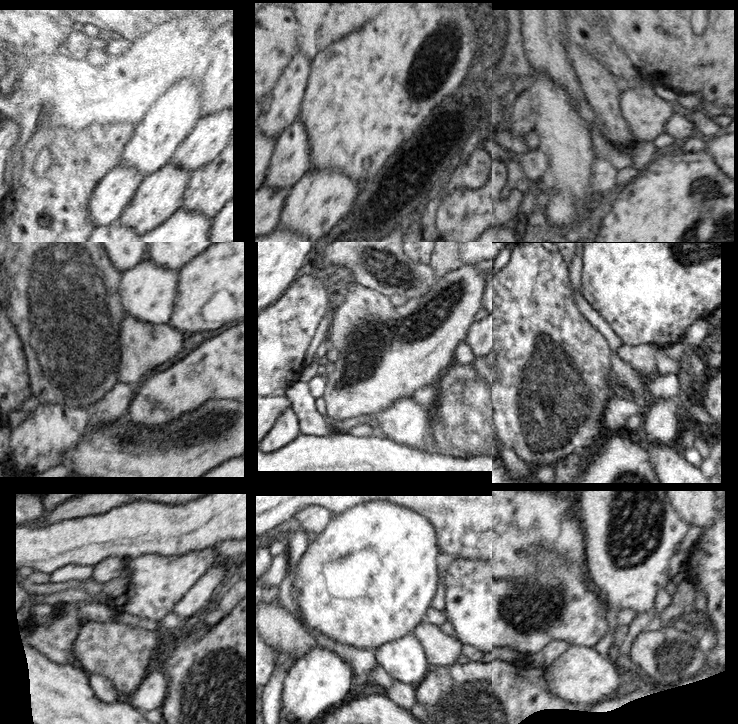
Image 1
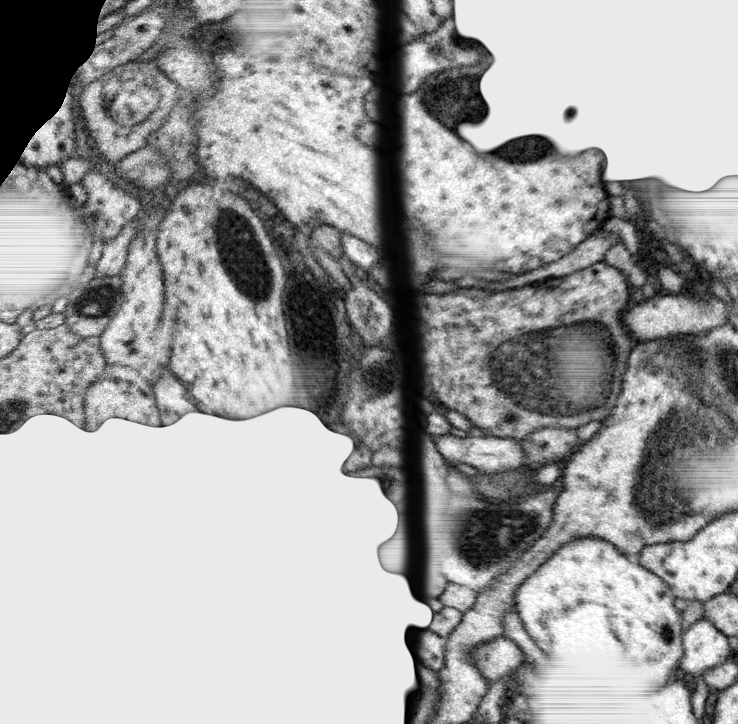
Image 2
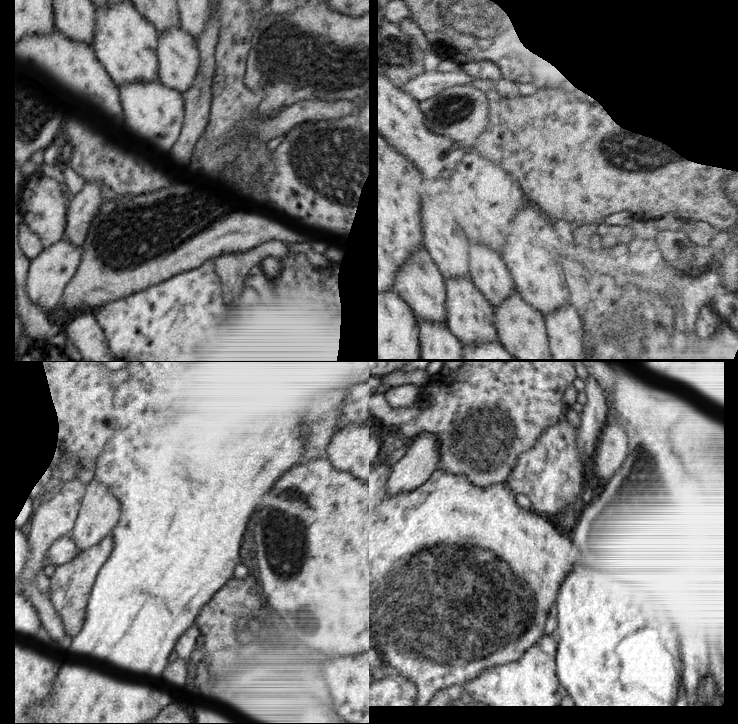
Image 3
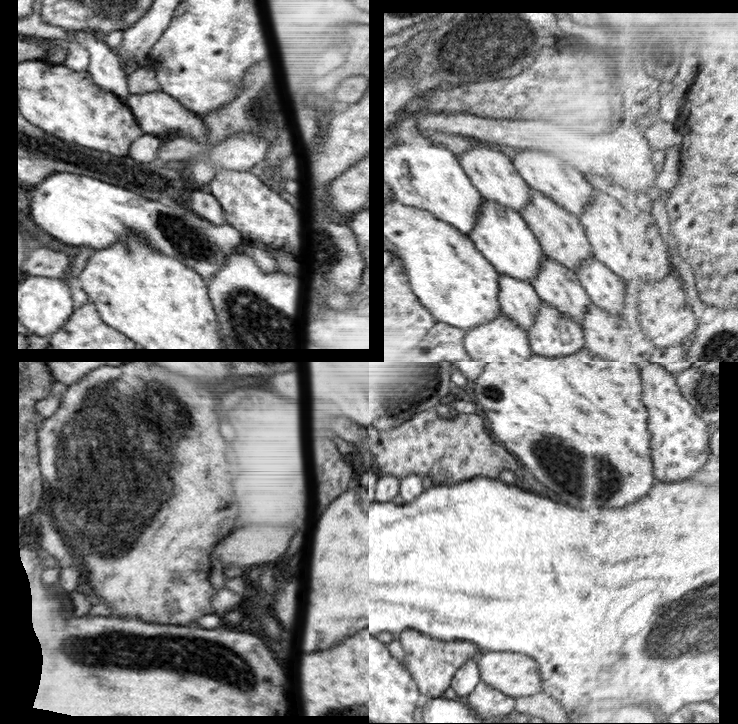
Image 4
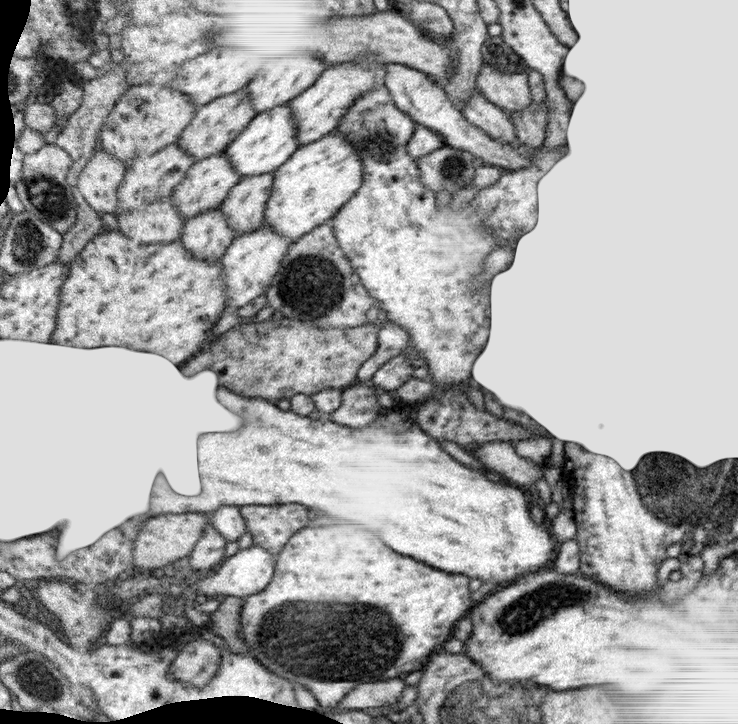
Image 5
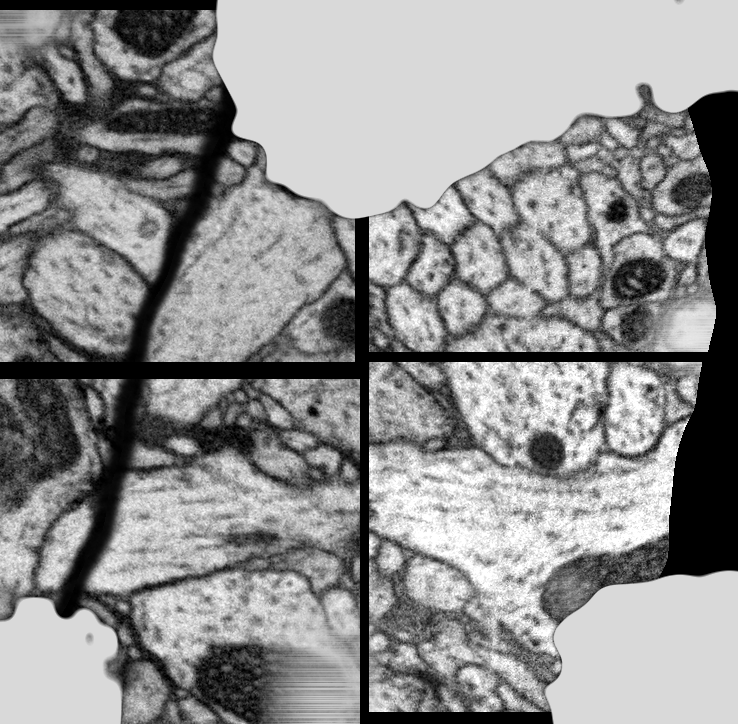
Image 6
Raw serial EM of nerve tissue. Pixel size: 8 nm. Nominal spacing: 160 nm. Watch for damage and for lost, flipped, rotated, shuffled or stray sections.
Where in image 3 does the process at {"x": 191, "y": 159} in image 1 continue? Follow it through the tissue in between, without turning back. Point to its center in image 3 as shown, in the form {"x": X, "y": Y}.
{"x": 487, "y": 272}

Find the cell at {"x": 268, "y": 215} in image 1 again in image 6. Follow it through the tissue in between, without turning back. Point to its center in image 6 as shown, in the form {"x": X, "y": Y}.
{"x": 428, "y": 273}

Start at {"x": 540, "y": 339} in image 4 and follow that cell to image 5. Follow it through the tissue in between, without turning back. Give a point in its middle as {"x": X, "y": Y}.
{"x": 209, "y": 235}

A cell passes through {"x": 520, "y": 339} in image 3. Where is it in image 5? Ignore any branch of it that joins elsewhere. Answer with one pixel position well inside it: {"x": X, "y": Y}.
{"x": 217, "y": 124}

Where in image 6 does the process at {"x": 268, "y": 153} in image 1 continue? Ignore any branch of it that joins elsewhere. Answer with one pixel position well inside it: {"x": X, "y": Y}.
{"x": 475, "y": 251}

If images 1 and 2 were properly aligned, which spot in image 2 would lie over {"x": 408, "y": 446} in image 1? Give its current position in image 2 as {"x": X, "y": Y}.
{"x": 511, "y": 547}

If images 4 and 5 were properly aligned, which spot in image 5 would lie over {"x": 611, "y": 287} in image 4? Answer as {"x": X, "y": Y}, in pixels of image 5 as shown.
{"x": 170, "y": 152}

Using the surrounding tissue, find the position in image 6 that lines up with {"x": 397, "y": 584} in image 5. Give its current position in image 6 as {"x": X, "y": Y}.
{"x": 197, "y": 609}

